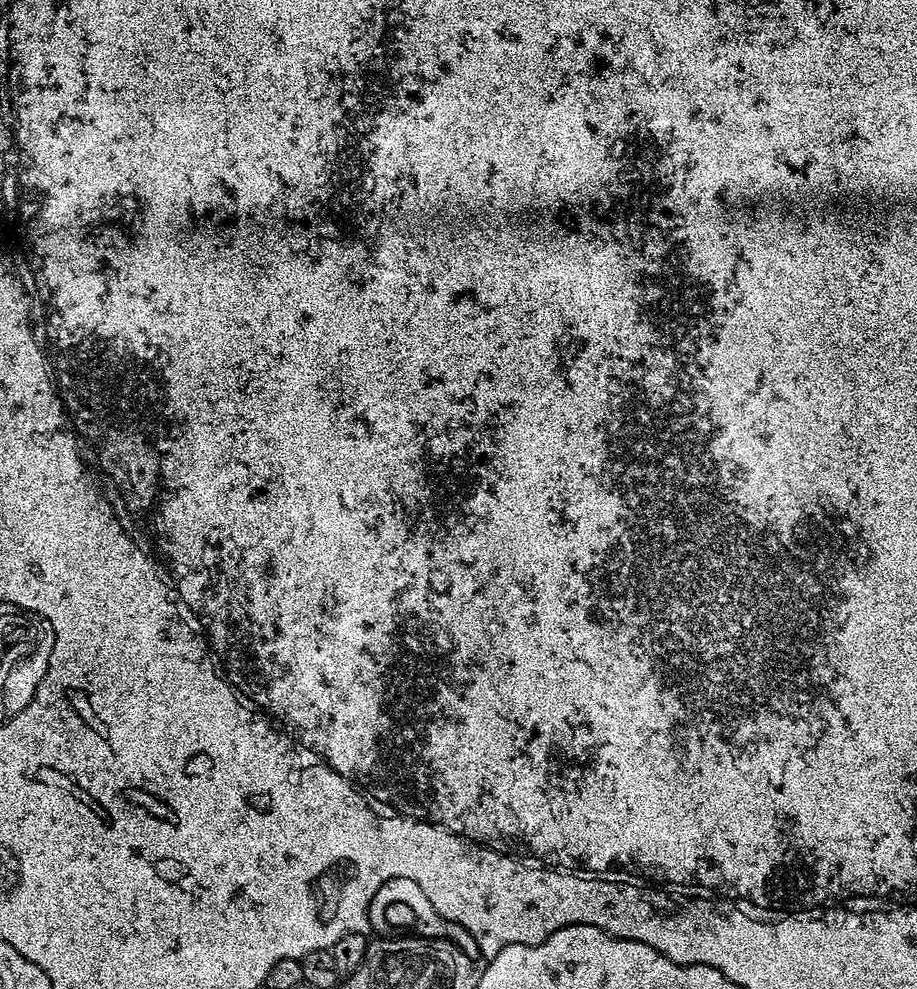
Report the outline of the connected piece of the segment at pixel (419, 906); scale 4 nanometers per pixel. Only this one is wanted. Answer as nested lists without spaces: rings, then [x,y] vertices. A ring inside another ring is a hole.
[[[408,878],[391,879],[390,882],[384,883],[379,887],[378,893],[371,900],[370,910],[368,911],[369,927],[382,936],[390,936],[393,934],[402,934],[404,930],[408,930],[415,937],[424,937],[428,940],[438,940],[447,932],[447,941],[457,948],[463,950],[470,962],[478,960],[481,955],[478,950],[478,944],[474,938],[462,926],[457,923],[447,923],[434,910],[434,906],[430,905],[429,898],[419,889],[416,882]]]

